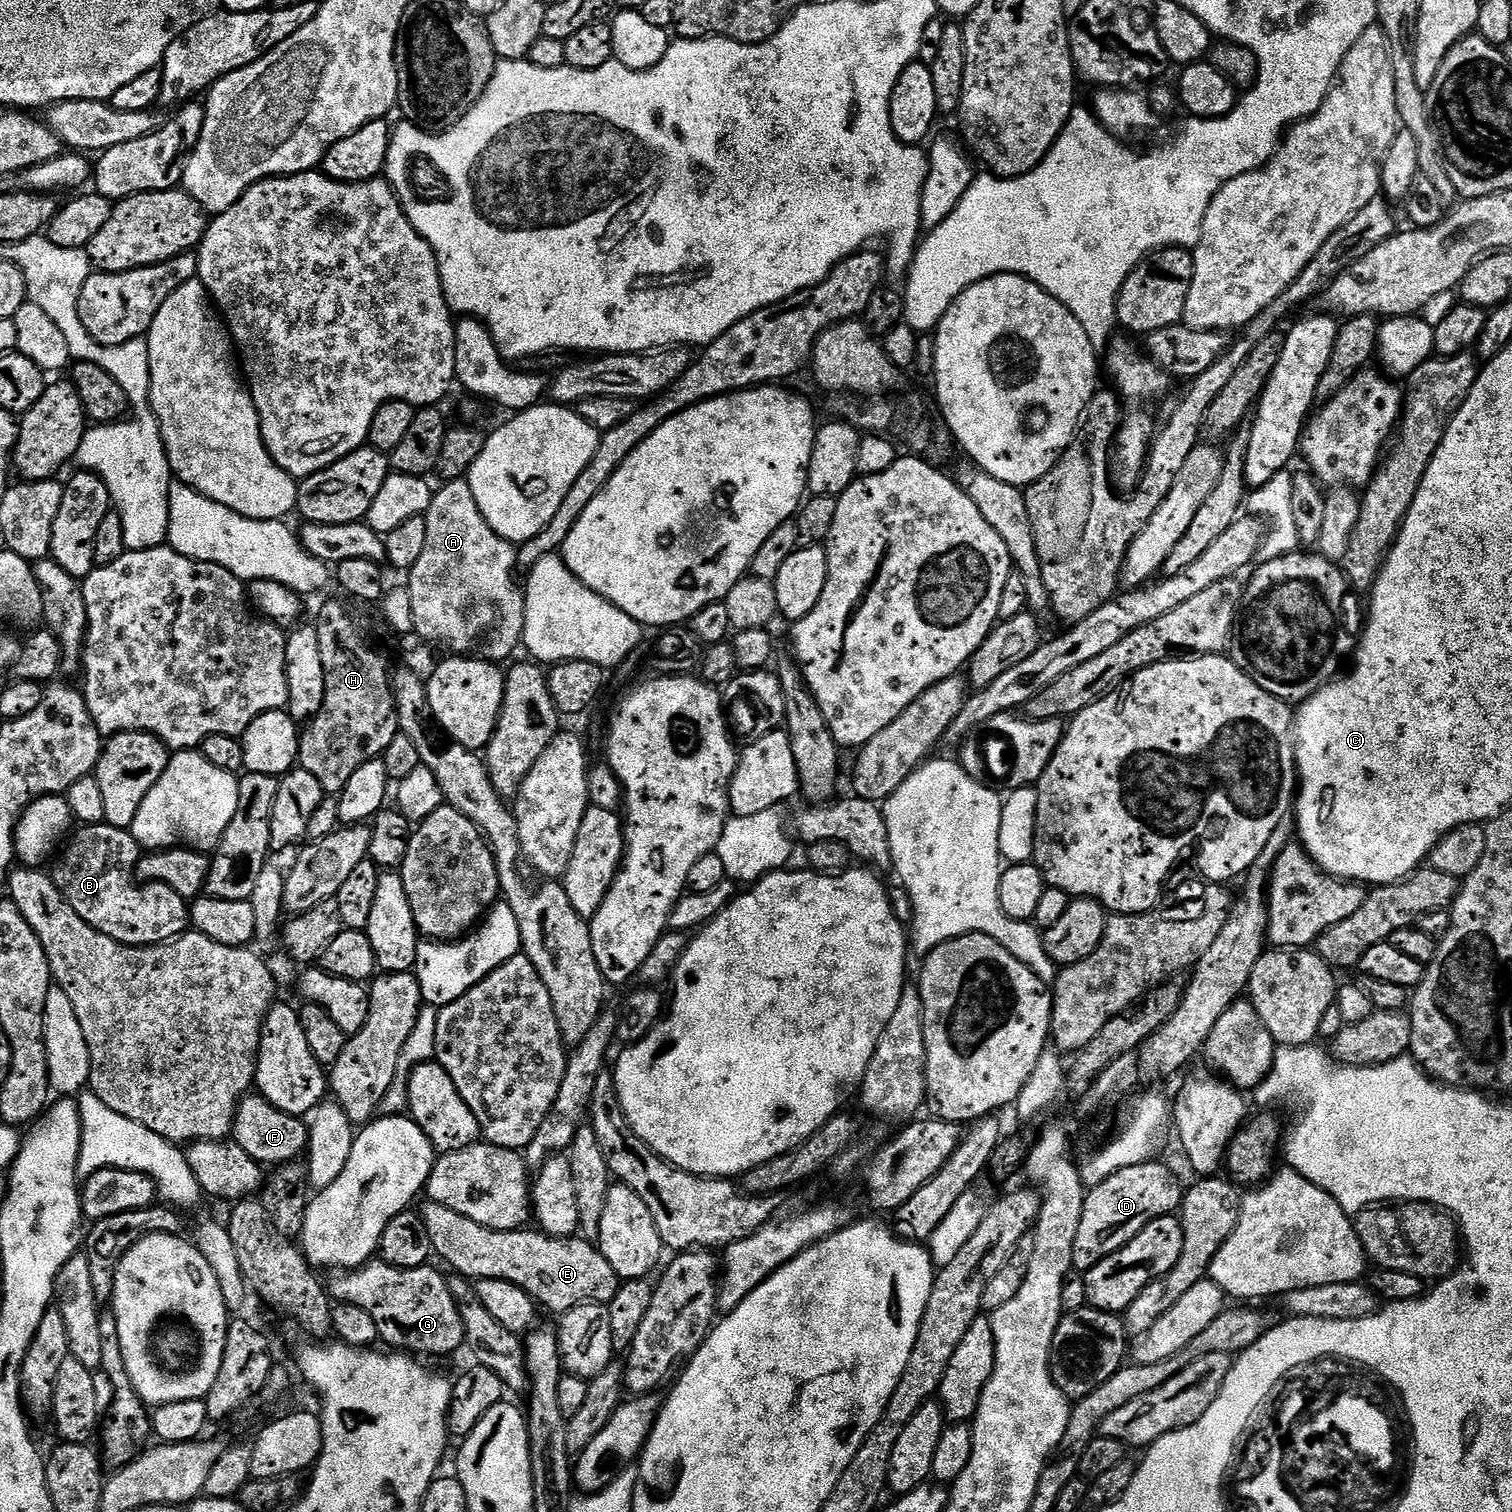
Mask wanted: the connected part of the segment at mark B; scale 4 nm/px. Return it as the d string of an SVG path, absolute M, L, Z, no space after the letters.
M103 823L80 826L75 832L55 857L50 875L82 922L114 938L114 942L135 948L166 944L189 931L190 908L181 896L165 884L137 880L138 845L129 829Z

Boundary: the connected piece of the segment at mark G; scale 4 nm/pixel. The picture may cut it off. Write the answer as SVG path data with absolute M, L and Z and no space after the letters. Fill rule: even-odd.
M373 1258L368 1261L367 1264L363 1264L359 1268L344 1270L333 1276L336 1277L334 1277L332 1281L329 1279L326 1284L329 1297L337 1304L349 1304L350 1306L358 1306L360 1309L366 1310L366 1314L370 1314L370 1318L374 1318L374 1322L378 1322L380 1340L383 1341L383 1343L388 1343L389 1346L392 1347L392 1350L403 1350L405 1353L419 1354L421 1357L424 1357L448 1356L451 1352L456 1352L459 1348L461 1350L465 1347L462 1318L458 1312L455 1298L451 1296L445 1274L443 1275L440 1272L435 1272L435 1270L432 1269L432 1266L425 1266L423 1268L395 1268L394 1266L384 1263L384 1261L379 1258Z

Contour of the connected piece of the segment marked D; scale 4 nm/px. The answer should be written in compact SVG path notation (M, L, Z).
M1156 1163L1123 1168L1098 1186L1087 1189L1078 1234L1074 1234L1072 1267L1075 1271L1089 1272L1102 1258L1126 1246L1126 1242L1133 1240L1150 1221L1173 1215L1179 1209L1182 1184L1180 1188L1179 1178L1166 1165Z

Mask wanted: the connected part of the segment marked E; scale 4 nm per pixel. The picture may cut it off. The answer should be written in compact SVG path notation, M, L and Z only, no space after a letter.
M428 1200L418 1208L420 1218L426 1226L426 1234L430 1234L432 1251L438 1257L441 1256L449 1264L453 1273L467 1277L475 1282L478 1280L505 1280L514 1282L526 1294L530 1294L541 1309L549 1308L555 1314L569 1312L583 1304L609 1304L618 1294L621 1286L621 1278L606 1262L606 1258L600 1253L599 1247L593 1241L575 1236L547 1236L539 1230L517 1230L515 1232L503 1232L502 1230L490 1230L484 1228L478 1222L470 1222L462 1214L450 1210L450 1206L442 1206L438 1202Z

